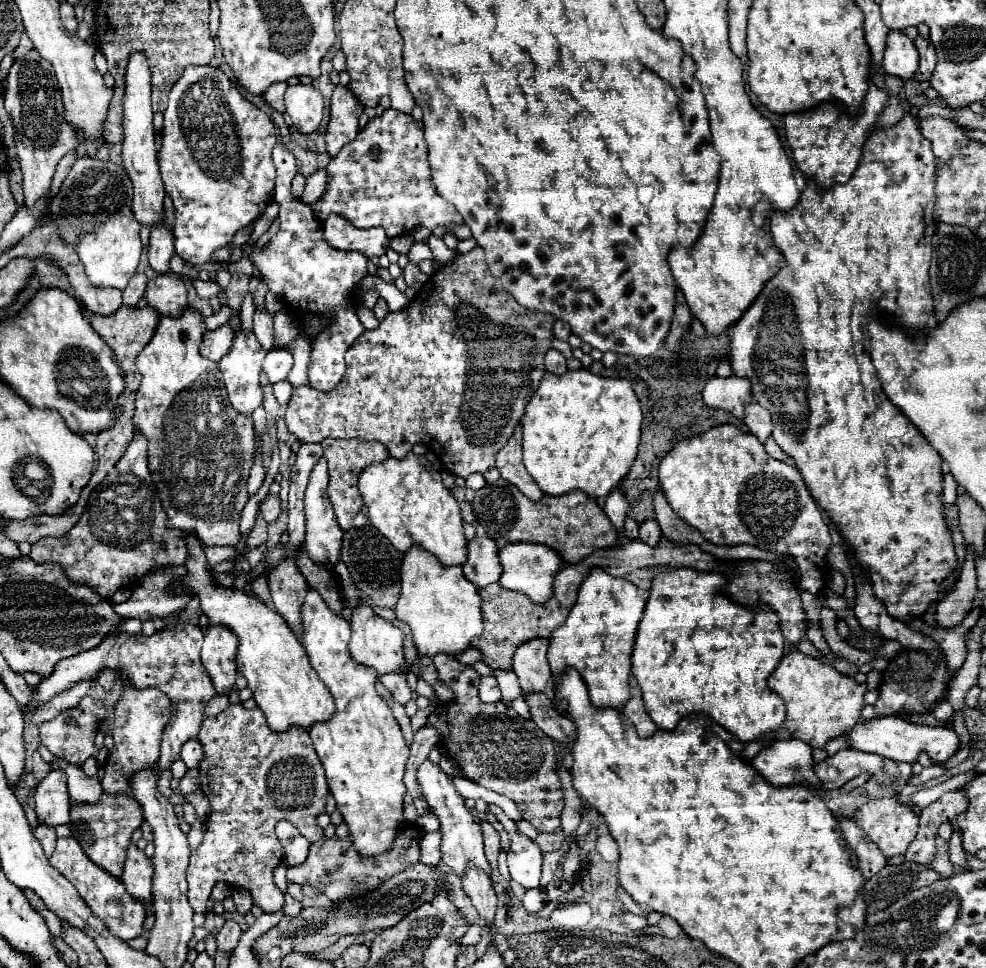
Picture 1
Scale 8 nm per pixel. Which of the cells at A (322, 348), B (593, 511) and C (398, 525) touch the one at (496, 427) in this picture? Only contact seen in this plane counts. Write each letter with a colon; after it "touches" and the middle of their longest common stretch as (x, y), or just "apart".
A: touches (344, 371)
B: touches (494, 481)
C: touches (400, 457)

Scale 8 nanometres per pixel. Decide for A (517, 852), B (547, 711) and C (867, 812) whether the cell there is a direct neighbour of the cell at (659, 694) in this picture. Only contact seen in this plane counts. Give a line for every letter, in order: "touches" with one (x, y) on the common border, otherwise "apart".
A: apart
B: apart
C: apart

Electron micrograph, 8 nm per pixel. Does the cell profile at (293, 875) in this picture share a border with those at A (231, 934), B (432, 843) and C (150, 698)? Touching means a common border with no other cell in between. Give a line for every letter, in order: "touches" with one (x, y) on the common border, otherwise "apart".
A: apart
B: touches (420, 847)
C: apart

